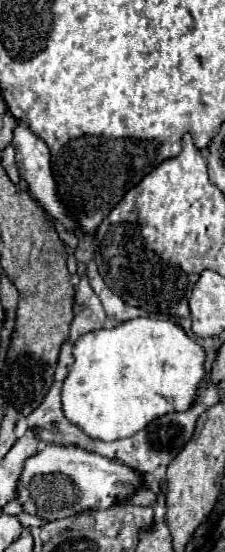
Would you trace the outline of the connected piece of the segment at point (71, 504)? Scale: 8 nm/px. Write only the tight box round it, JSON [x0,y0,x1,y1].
[17,444,141,520]

